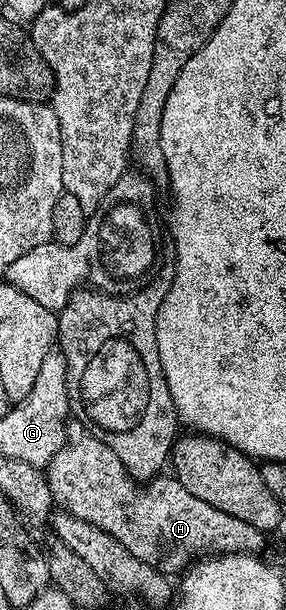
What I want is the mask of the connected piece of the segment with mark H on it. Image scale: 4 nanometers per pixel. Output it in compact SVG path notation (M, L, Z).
M91 436L76 438L67 444L49 460L46 467L47 480L52 493L52 501L59 509L69 510L74 516L110 532L118 540L118 544L126 547L126 552L138 556L146 564L150 564L161 574L179 575L188 569L193 559L218 554L251 554L260 552L264 546L265 531L254 528L254 524L246 524L246 520L238 520L235 516L226 516L226 512L218 512L206 500L198 500L198 496L190 496L186 488L174 476L157 476L149 478L143 485L137 484L128 469L102 444Z

